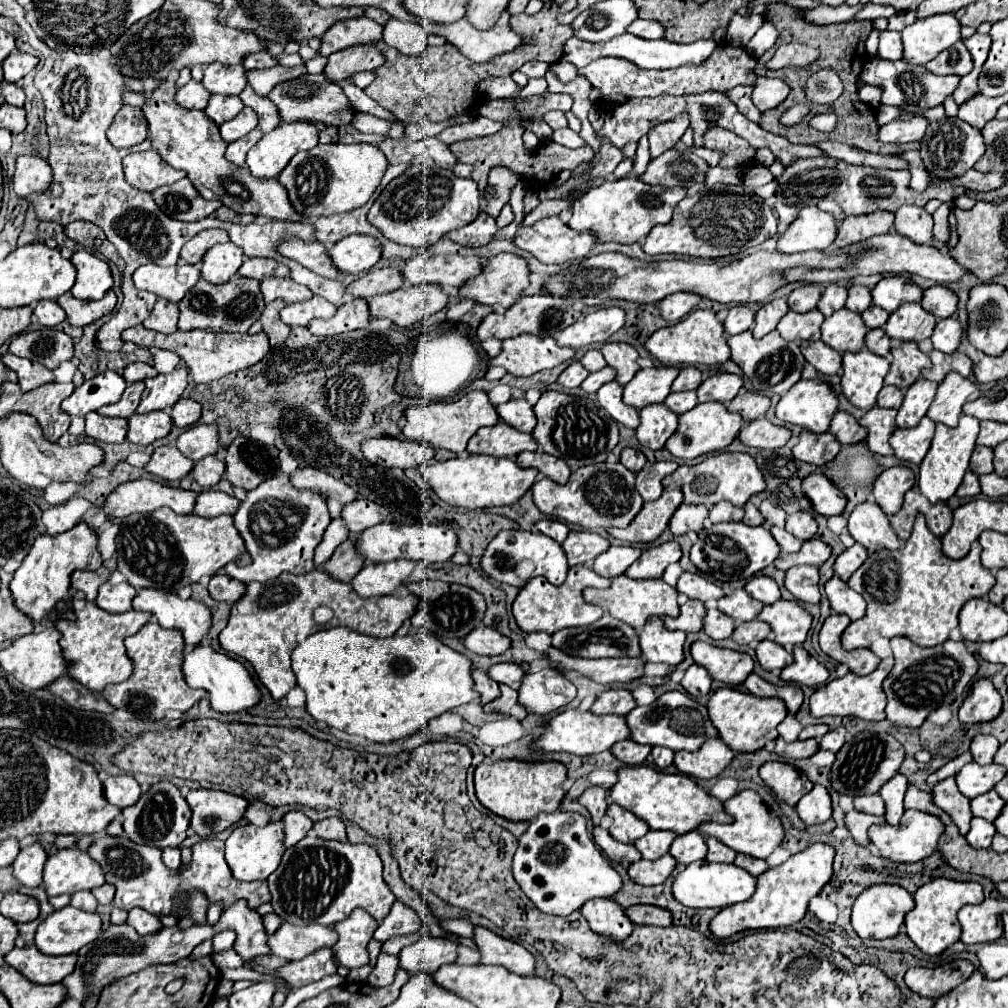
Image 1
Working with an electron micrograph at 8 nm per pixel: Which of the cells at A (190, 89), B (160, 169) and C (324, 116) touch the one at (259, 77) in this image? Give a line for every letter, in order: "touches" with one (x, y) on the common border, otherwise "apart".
A: apart
B: apart
C: touches (285, 81)

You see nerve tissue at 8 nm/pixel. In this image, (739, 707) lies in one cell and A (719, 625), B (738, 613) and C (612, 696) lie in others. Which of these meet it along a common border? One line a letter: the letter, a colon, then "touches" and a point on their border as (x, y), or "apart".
A: apart
B: apart
C: apart

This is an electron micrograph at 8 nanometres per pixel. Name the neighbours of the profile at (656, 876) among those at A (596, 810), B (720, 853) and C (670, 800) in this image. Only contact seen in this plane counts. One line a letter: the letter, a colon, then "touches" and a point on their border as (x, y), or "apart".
A: apart
B: apart
C: apart

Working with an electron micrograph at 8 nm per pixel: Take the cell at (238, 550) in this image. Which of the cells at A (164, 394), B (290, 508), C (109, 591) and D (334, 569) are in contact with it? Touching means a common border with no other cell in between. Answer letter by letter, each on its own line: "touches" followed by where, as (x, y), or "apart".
A: apart
B: touches (236, 562)
C: touches (124, 578)
D: apart

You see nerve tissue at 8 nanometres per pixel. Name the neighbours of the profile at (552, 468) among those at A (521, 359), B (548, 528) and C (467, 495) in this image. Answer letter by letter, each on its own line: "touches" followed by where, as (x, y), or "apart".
A: apart
B: apart
C: touches (527, 467)

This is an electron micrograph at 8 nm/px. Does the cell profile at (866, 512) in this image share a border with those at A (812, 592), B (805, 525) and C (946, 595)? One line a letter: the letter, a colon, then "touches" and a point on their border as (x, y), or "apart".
A: apart
B: apart
C: touches (887, 548)

